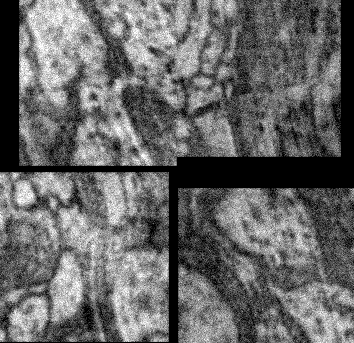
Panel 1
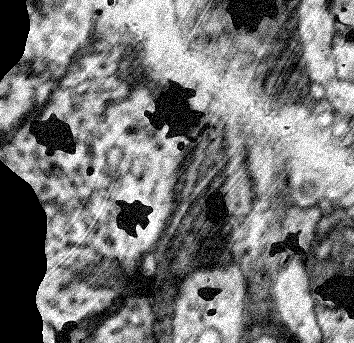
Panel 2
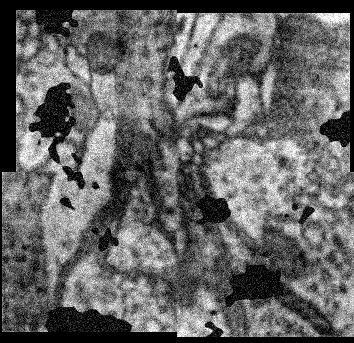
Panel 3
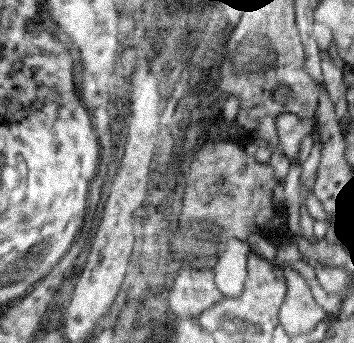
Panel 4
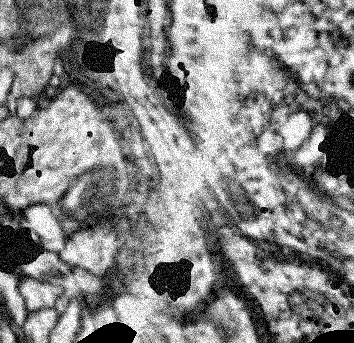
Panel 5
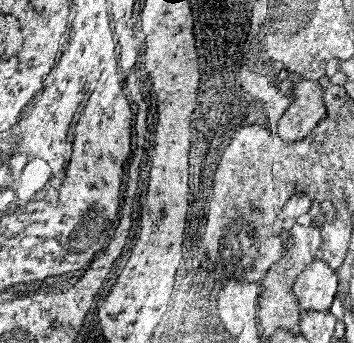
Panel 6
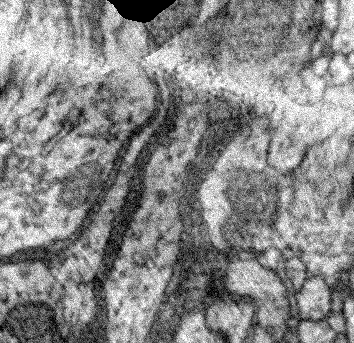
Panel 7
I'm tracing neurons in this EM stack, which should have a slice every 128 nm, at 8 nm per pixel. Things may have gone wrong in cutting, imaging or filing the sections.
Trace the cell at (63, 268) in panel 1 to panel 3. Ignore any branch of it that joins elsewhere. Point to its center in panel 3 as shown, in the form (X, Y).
(96, 158)

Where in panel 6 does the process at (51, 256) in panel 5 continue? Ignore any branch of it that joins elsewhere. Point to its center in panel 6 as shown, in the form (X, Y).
(279, 307)

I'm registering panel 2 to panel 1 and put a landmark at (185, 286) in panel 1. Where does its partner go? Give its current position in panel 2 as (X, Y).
(196, 274)

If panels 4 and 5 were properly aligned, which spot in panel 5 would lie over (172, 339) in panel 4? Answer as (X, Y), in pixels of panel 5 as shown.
(114, 287)

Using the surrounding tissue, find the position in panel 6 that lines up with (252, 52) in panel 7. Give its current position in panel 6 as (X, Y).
(277, 26)

